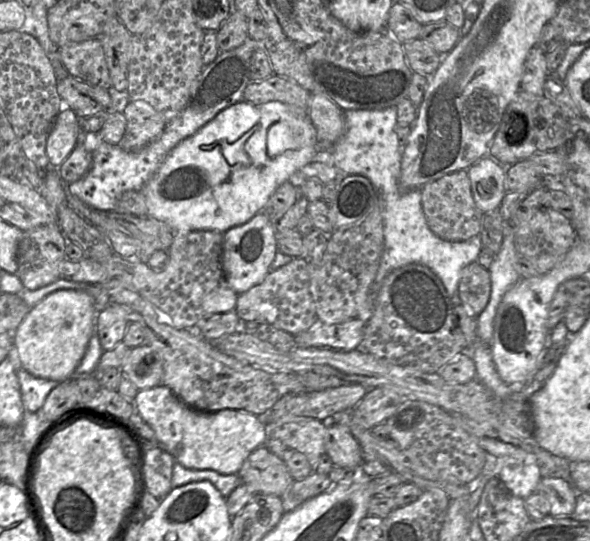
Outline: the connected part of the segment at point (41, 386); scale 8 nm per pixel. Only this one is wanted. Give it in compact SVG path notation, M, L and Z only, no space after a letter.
M23 367L18 370L17 376L20 384L22 403L25 411L28 412L40 411L49 393L62 383L61 381L36 377Z

